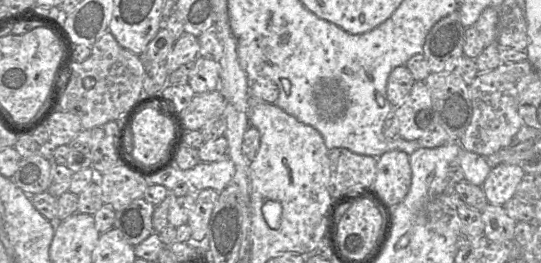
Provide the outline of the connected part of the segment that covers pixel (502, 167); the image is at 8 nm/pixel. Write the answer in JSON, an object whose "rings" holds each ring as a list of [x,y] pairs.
{"rings":[[[499,164],[492,167],[482,185],[488,202],[504,206],[515,197],[516,189],[524,174],[519,165]]]}

